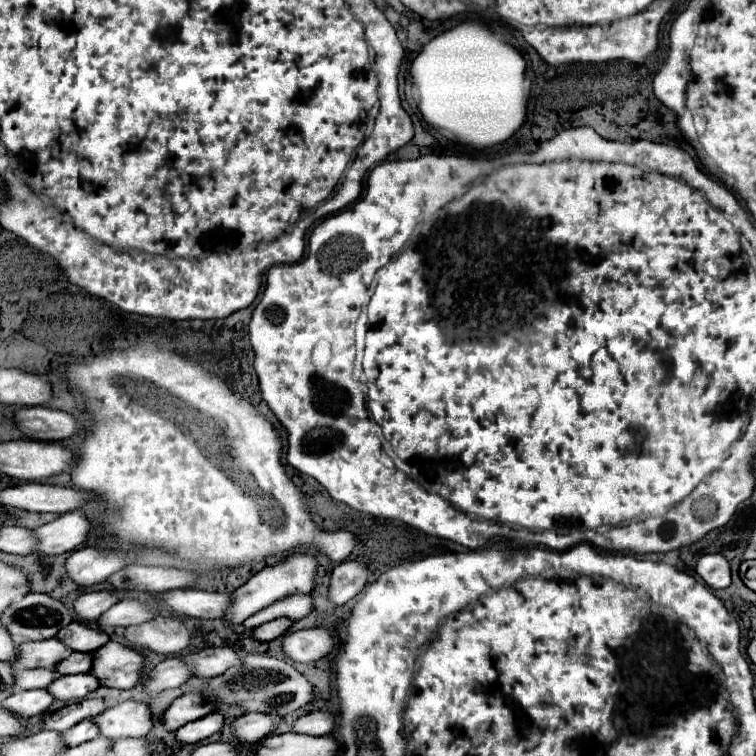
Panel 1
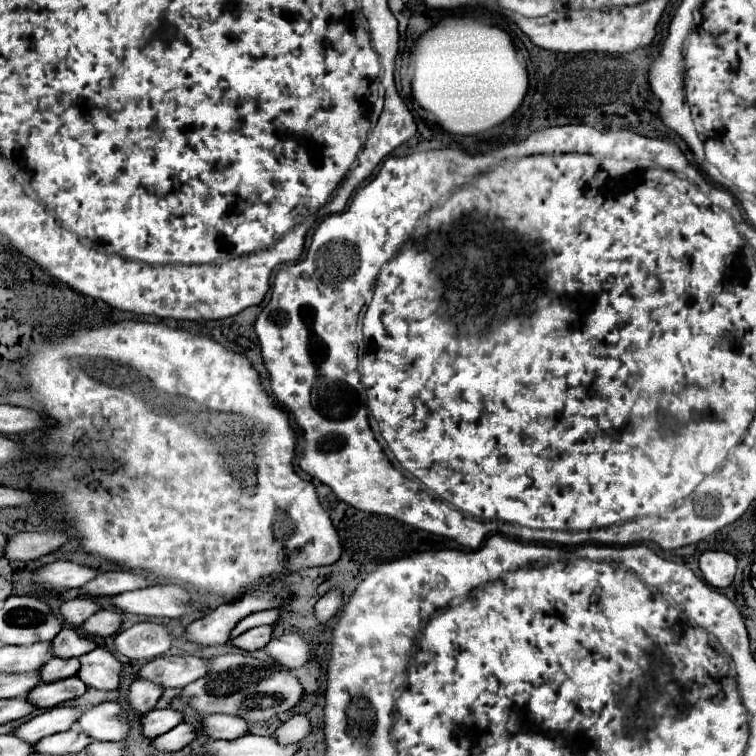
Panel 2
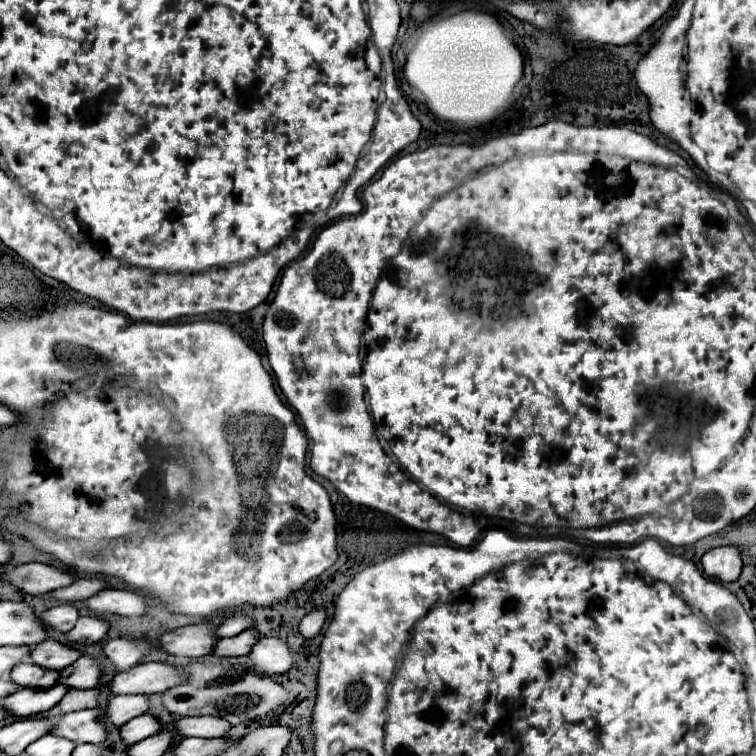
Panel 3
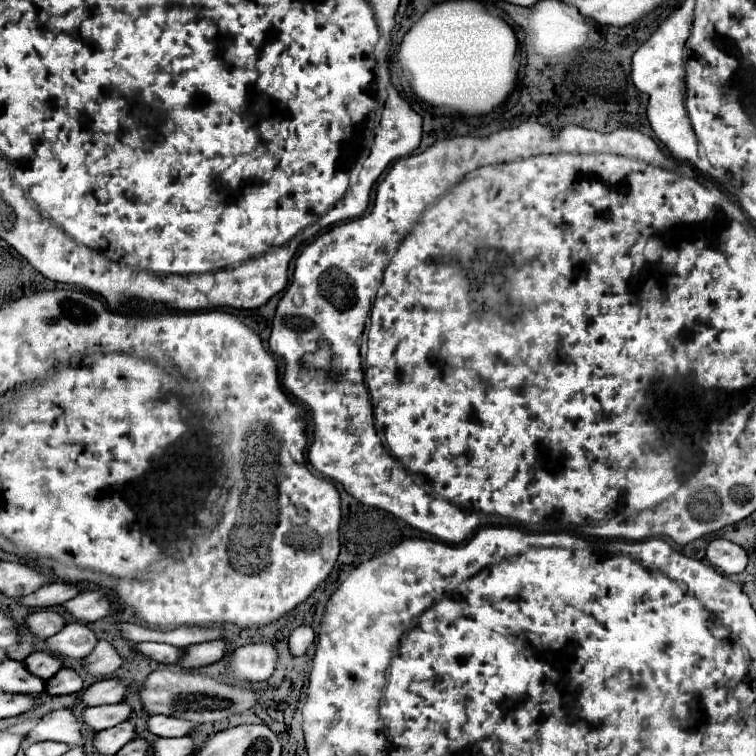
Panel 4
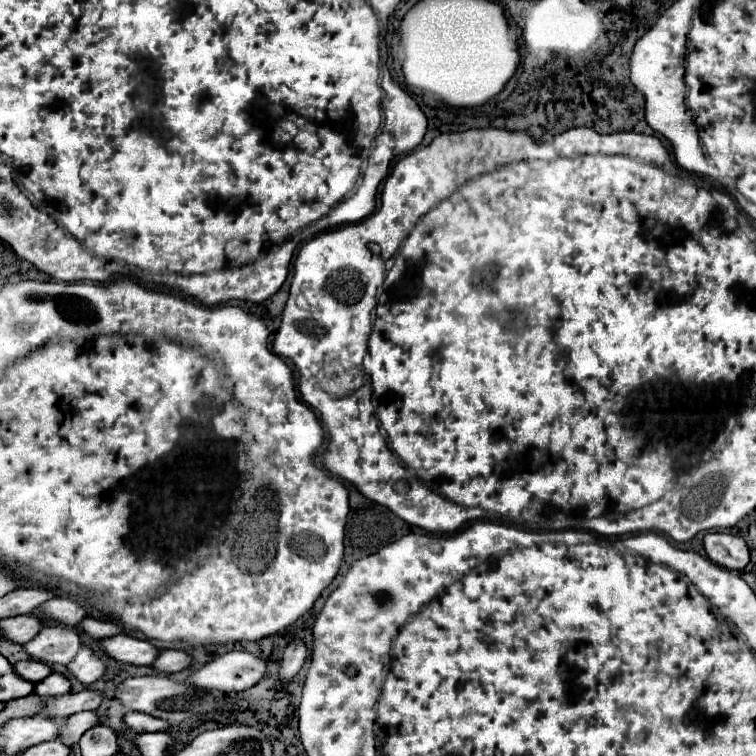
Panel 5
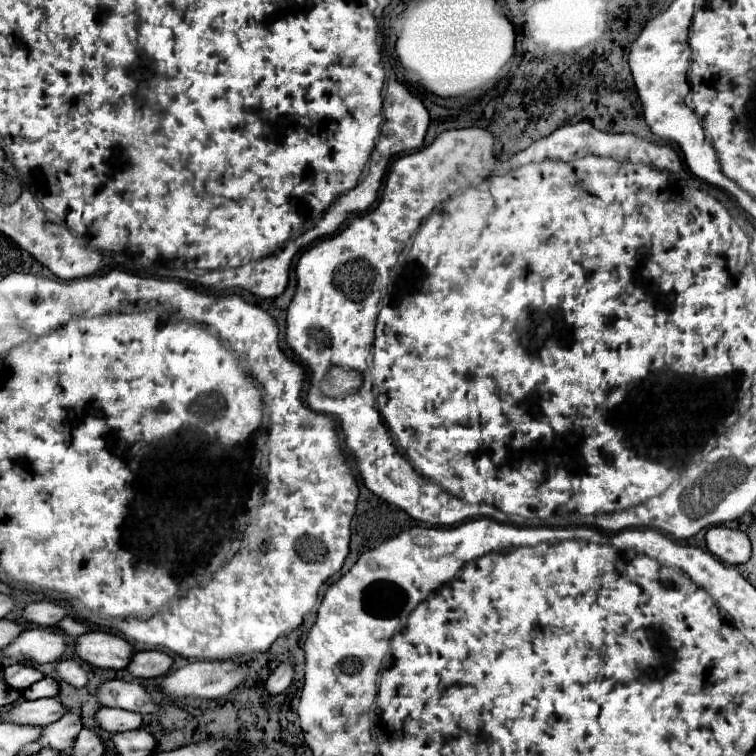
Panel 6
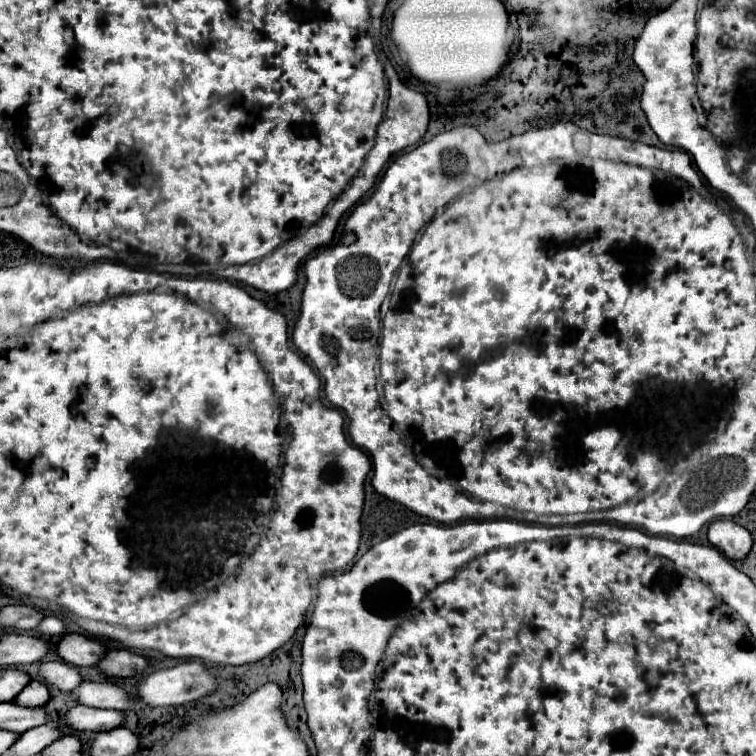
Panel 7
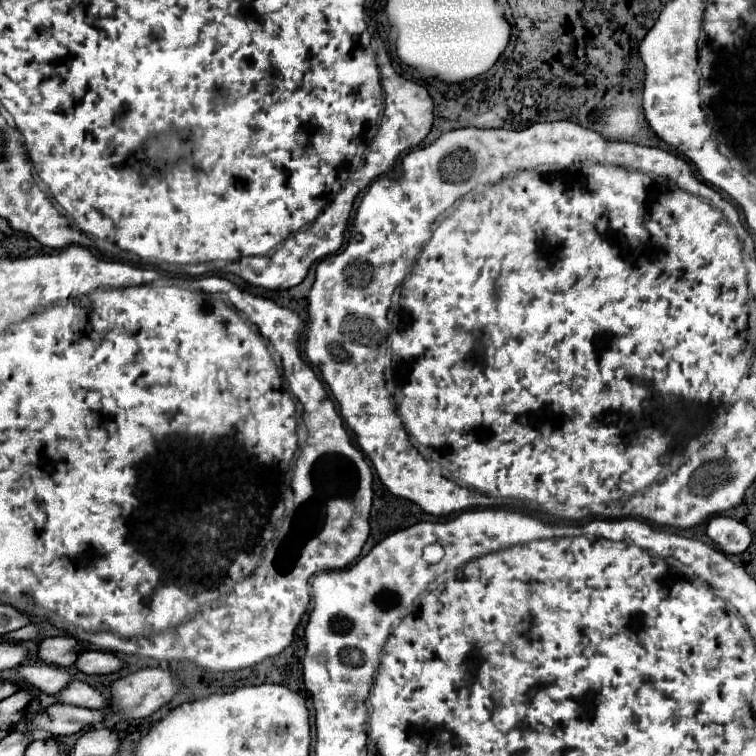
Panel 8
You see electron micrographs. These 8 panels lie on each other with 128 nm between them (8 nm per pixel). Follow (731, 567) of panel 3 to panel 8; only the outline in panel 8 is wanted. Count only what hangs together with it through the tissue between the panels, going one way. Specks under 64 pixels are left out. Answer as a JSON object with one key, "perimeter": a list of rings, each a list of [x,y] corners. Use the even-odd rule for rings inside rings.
{"perimeter":[[[728,516],[710,518],[706,524],[706,534],[726,554],[742,554],[752,542],[748,526]]]}

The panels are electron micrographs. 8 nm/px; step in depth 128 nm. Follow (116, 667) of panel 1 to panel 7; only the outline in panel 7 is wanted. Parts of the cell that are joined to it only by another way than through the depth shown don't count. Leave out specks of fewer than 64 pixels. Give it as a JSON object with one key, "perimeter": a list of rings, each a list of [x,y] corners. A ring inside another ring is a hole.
{"perimeter":[[[32,680],[16,698],[14,704],[24,706],[24,708],[36,708],[36,706],[44,706],[48,702],[50,694],[48,694],[48,686],[44,682]]]}

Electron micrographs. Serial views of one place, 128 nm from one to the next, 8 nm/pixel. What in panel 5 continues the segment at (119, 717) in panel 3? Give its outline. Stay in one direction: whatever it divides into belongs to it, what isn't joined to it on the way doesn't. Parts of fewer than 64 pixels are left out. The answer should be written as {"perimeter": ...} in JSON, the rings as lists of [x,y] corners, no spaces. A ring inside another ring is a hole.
{"perimeter":[[[78,712],[78,714],[72,714],[68,716],[62,724],[60,724],[60,734],[58,734],[58,740],[62,744],[66,744],[68,748],[72,748],[74,744],[78,744],[80,736],[90,728],[90,726],[96,726],[98,724],[98,718],[94,712]]]}

